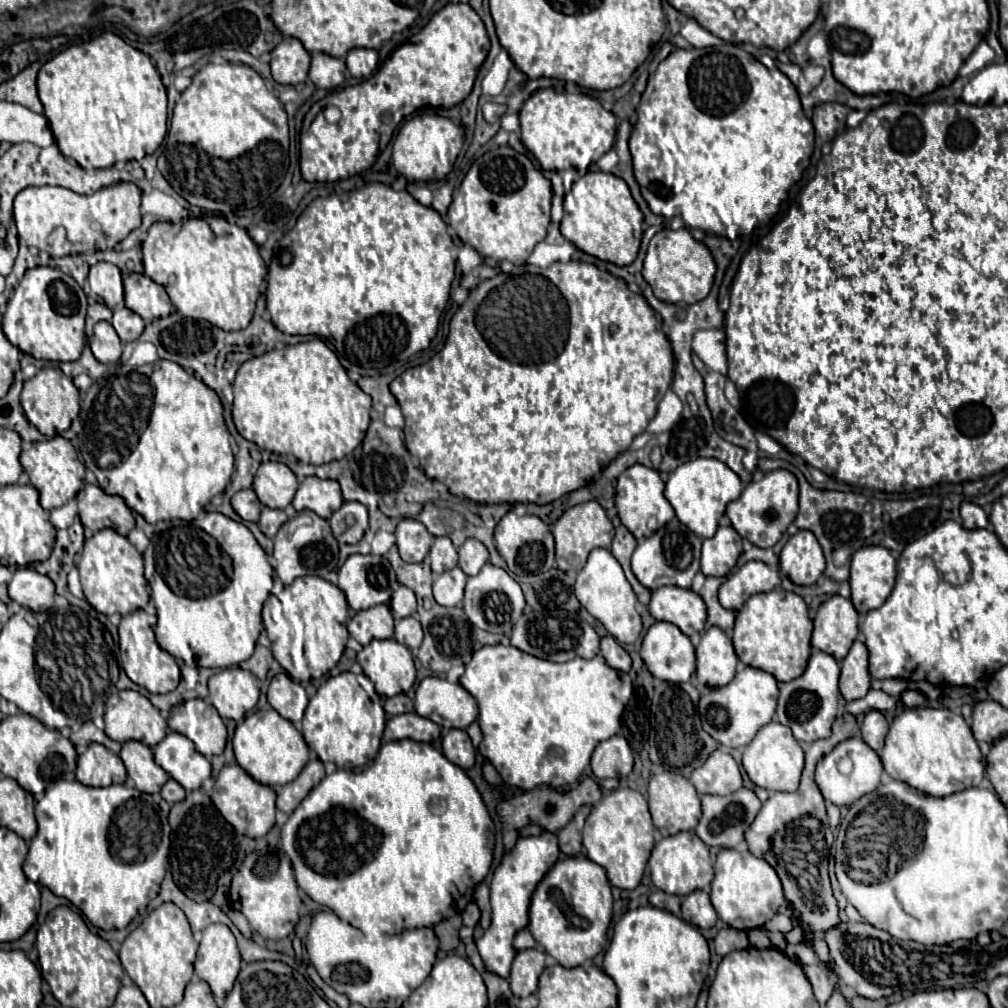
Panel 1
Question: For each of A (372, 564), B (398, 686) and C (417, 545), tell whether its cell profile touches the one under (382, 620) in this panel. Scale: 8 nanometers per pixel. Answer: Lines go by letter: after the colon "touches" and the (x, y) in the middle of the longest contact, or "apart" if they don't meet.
A: touches (370, 608)
B: touches (374, 640)
C: apart

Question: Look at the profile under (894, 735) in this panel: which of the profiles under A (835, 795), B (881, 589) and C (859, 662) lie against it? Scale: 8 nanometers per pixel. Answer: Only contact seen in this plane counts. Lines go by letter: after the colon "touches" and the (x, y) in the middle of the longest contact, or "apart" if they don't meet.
A: touches (882, 764)
B: apart
C: apart

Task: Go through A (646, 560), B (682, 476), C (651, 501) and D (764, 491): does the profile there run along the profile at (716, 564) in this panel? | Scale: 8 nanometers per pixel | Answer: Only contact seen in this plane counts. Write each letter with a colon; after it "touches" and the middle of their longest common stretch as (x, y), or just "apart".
A: touches (700, 555)
B: touches (713, 535)
C: apart
D: touches (736, 531)

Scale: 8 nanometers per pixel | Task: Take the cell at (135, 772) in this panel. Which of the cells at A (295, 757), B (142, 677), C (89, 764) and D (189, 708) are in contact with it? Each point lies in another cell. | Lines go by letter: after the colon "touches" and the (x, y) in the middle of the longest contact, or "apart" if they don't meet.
A: apart
B: apart
C: touches (124, 765)
D: apart

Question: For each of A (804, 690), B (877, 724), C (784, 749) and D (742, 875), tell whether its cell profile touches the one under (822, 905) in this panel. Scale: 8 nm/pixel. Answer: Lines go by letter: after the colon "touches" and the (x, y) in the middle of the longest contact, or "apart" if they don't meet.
A: touches (831, 730)
B: touches (860, 727)
C: touches (799, 781)
D: touches (773, 868)

